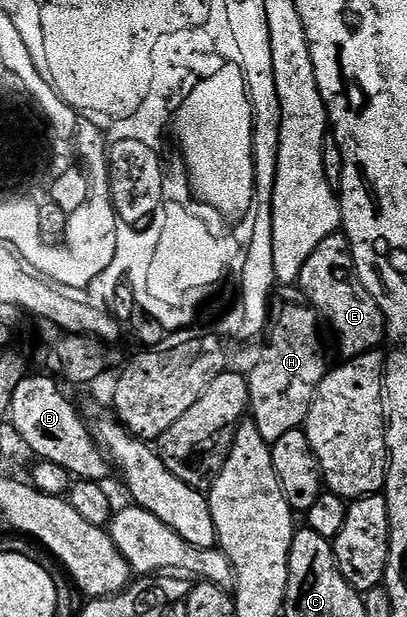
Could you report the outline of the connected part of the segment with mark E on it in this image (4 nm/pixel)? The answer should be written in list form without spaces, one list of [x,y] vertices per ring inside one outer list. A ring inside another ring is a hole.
[[[337,233],[326,237],[326,241],[322,241],[322,245],[310,253],[306,265],[302,265],[298,287],[304,290],[303,298],[315,307],[327,334],[328,331],[332,334],[332,343],[341,360],[375,351],[385,342],[384,314],[379,301],[369,293],[358,277],[347,235]]]

